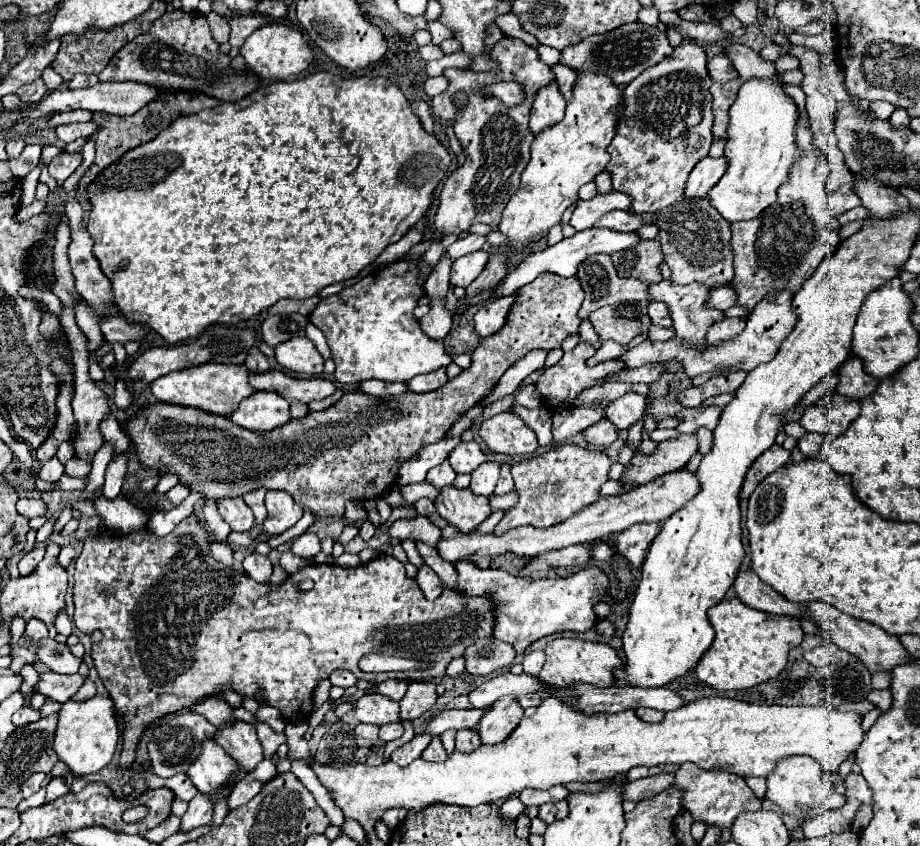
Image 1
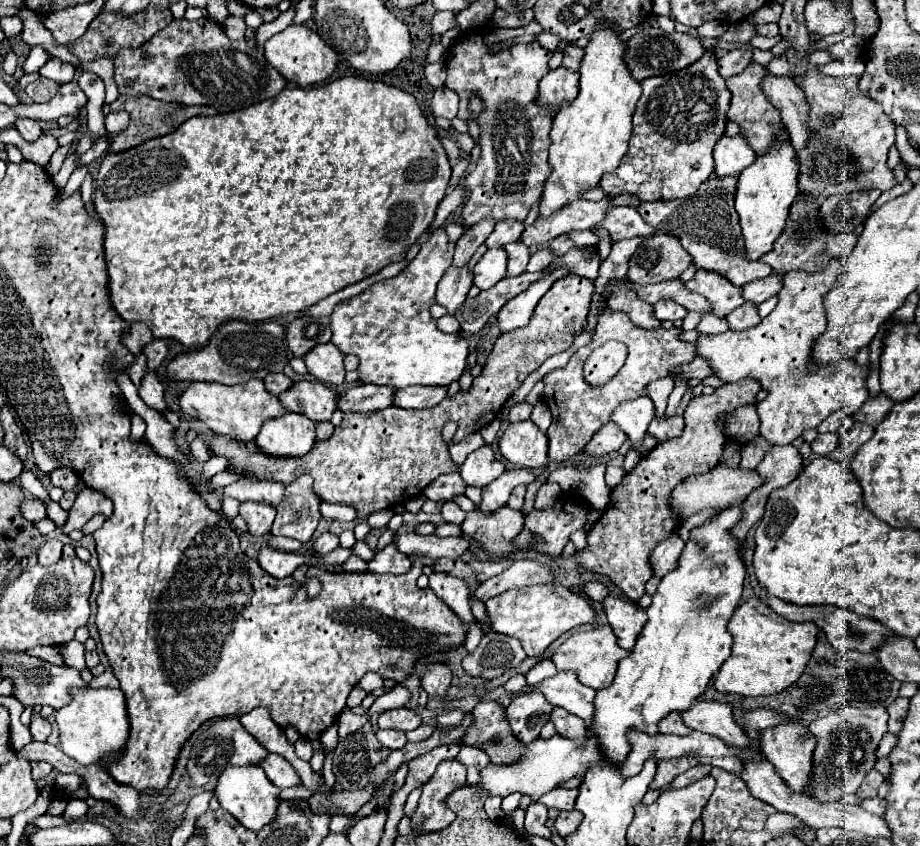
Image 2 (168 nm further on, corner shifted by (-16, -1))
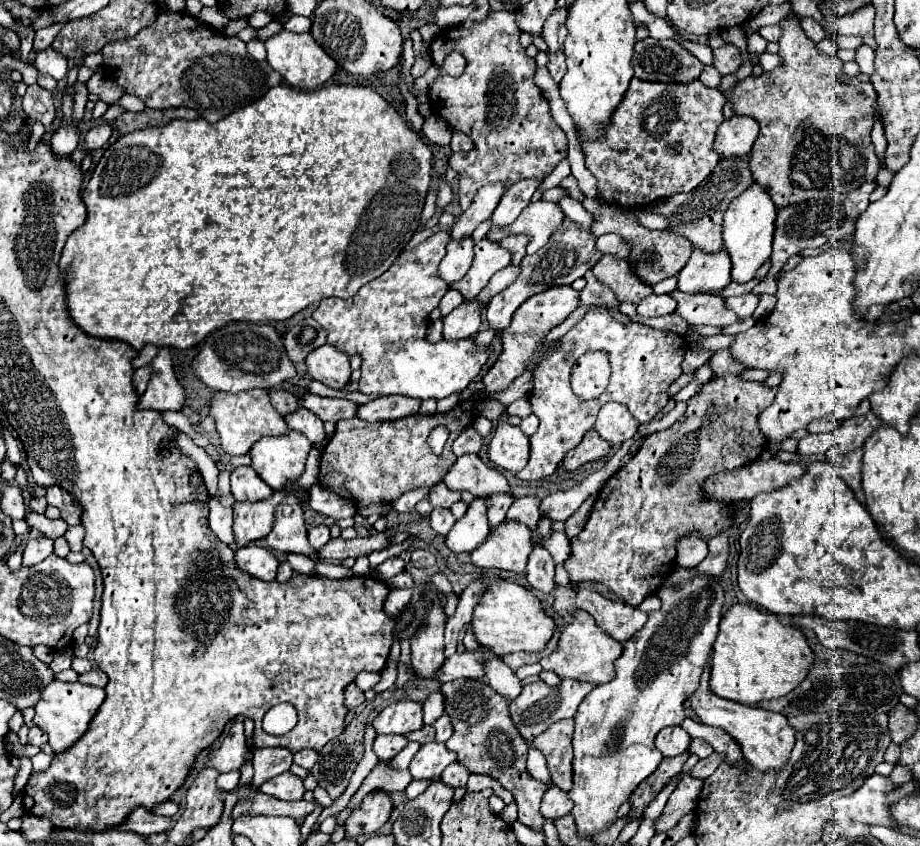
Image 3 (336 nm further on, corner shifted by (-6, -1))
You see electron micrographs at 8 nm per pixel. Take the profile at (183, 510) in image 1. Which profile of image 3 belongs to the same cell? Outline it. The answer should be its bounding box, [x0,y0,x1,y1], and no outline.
[232,467,272,501]

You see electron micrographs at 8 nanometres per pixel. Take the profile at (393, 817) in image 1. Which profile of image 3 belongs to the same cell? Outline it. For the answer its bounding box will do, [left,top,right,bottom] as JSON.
[406,781,432,799]

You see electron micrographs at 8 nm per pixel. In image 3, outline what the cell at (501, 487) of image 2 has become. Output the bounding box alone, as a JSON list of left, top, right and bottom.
[446,497,490,555]

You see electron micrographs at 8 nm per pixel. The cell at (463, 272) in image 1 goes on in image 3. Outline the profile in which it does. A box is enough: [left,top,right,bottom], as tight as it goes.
[450,239,510,301]

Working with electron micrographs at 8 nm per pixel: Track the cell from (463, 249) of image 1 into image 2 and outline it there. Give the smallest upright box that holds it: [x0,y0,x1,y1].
[484,221,524,249]

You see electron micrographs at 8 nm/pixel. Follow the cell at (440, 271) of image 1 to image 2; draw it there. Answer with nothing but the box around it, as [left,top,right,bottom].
[452,219,494,267]

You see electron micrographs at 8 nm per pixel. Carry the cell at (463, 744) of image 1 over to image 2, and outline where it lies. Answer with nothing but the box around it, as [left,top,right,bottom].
[458,743,490,769]

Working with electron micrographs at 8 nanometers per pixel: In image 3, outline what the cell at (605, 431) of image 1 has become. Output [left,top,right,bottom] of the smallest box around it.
[562,429,610,471]

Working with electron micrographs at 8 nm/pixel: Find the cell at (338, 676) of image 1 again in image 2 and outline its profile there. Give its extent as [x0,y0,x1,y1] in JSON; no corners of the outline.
[358,673,382,691]

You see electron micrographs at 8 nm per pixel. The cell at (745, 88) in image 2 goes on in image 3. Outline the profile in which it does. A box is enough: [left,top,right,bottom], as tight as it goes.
[730,19,878,207]

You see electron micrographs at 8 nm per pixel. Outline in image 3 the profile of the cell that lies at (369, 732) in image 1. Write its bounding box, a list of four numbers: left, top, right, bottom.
[374,735,408,761]

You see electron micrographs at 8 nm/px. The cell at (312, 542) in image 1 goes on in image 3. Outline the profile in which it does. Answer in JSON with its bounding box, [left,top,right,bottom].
[308,525,330,549]

